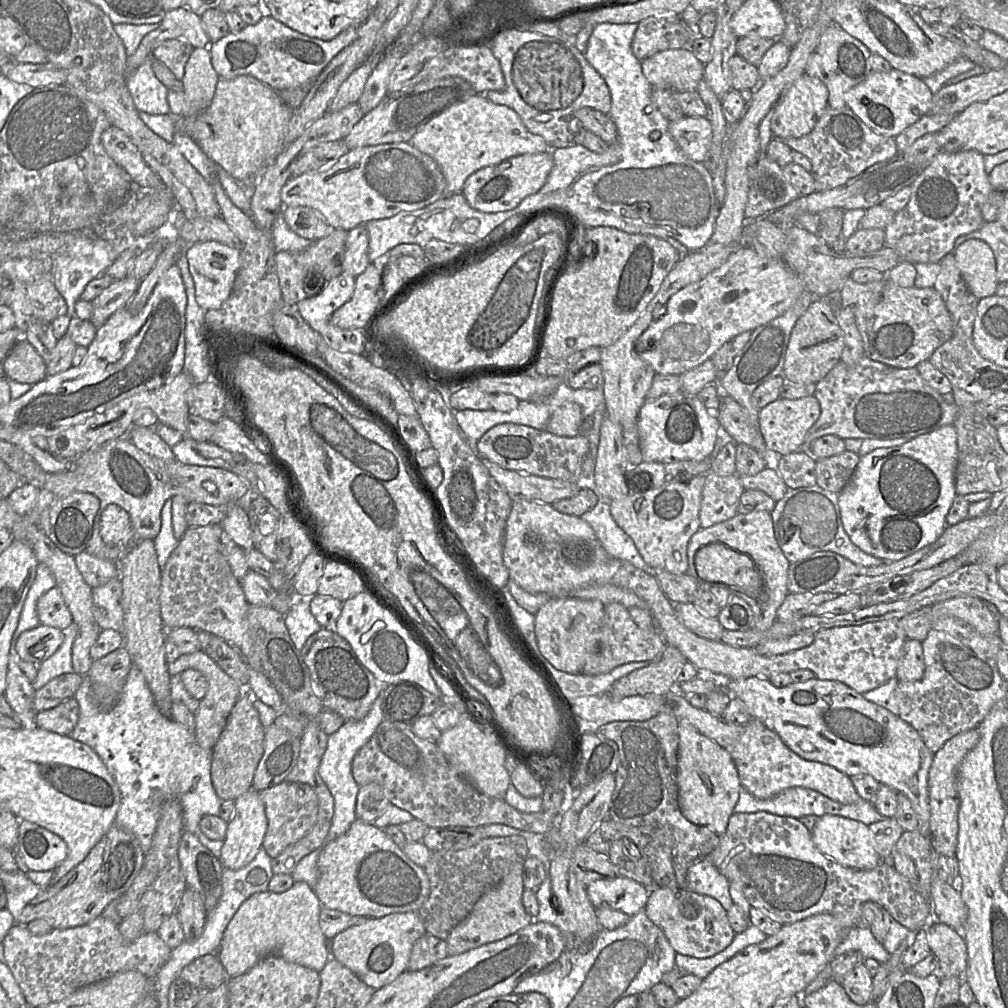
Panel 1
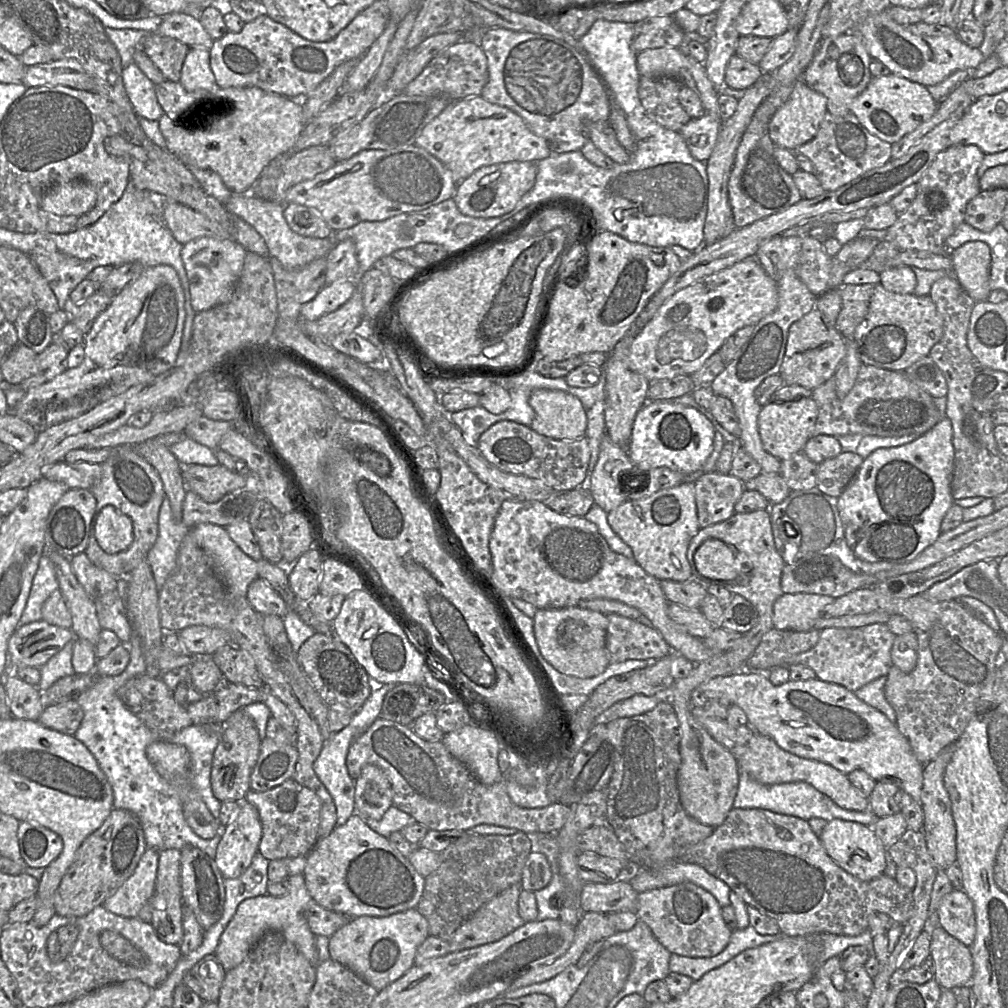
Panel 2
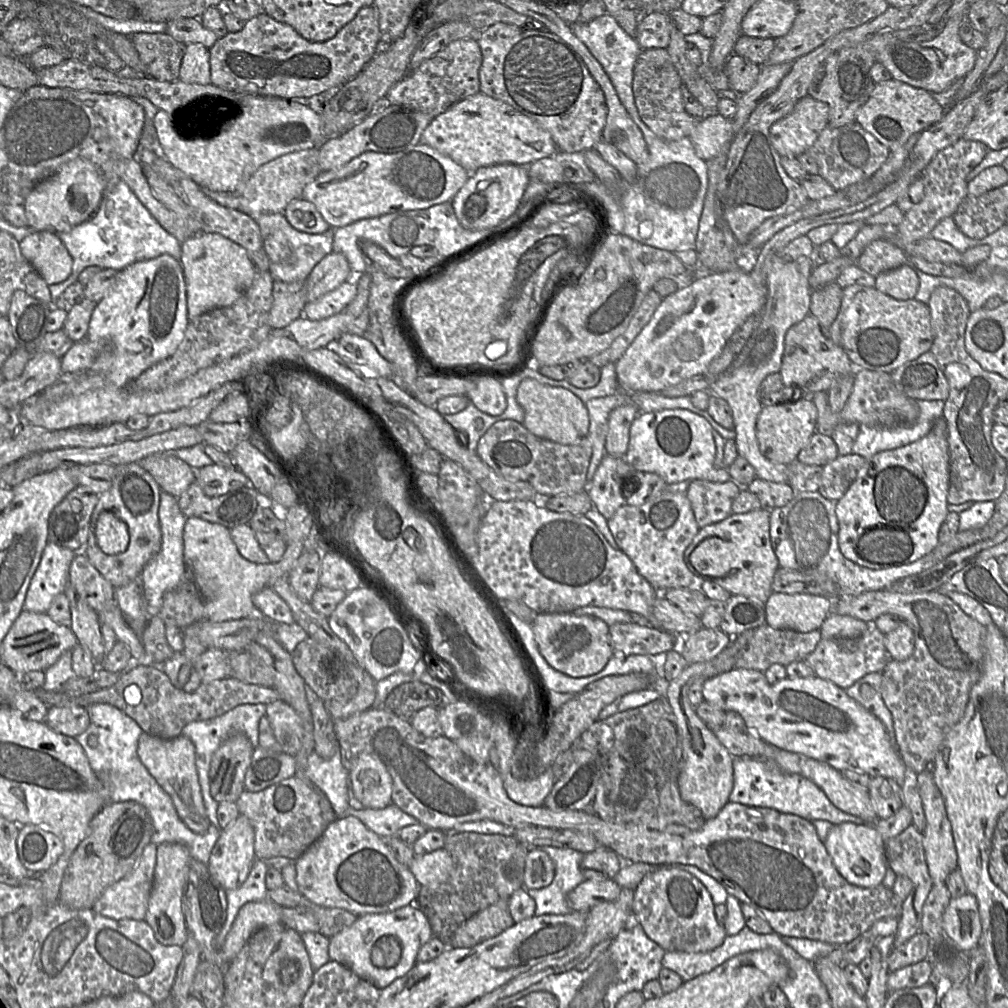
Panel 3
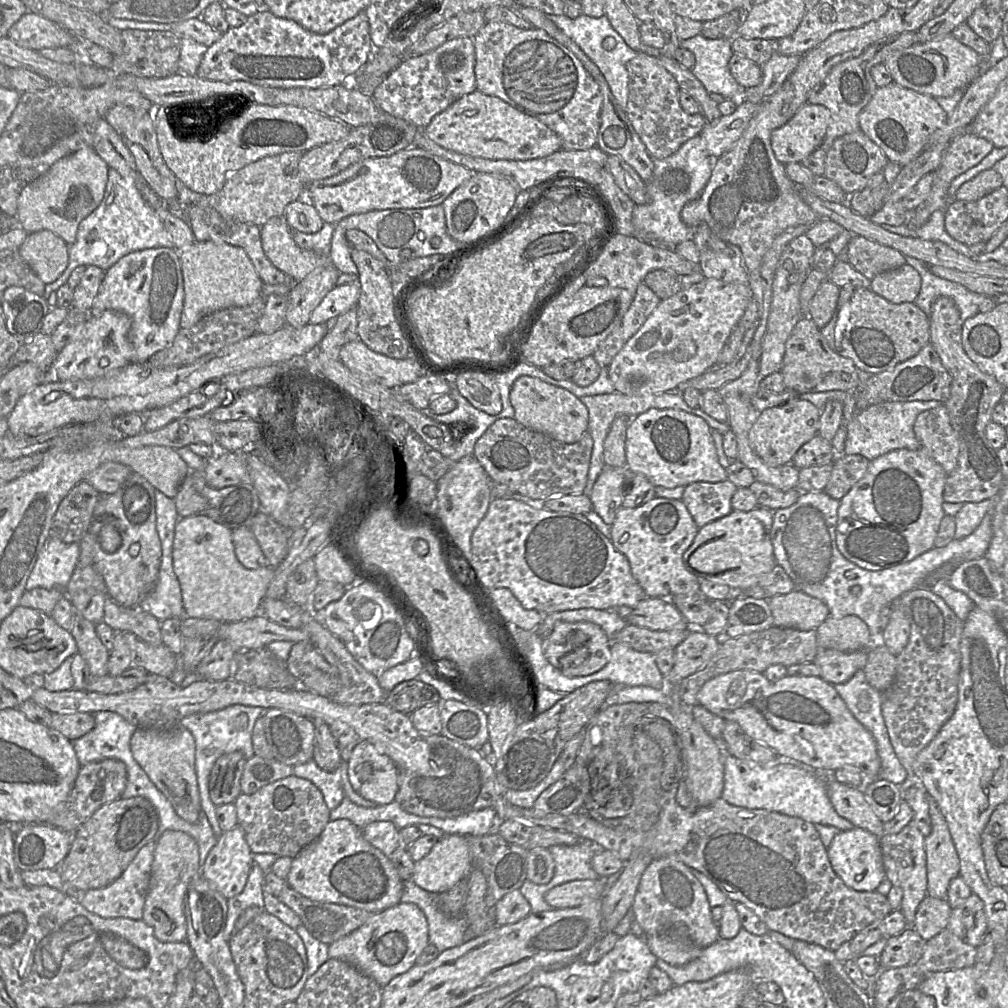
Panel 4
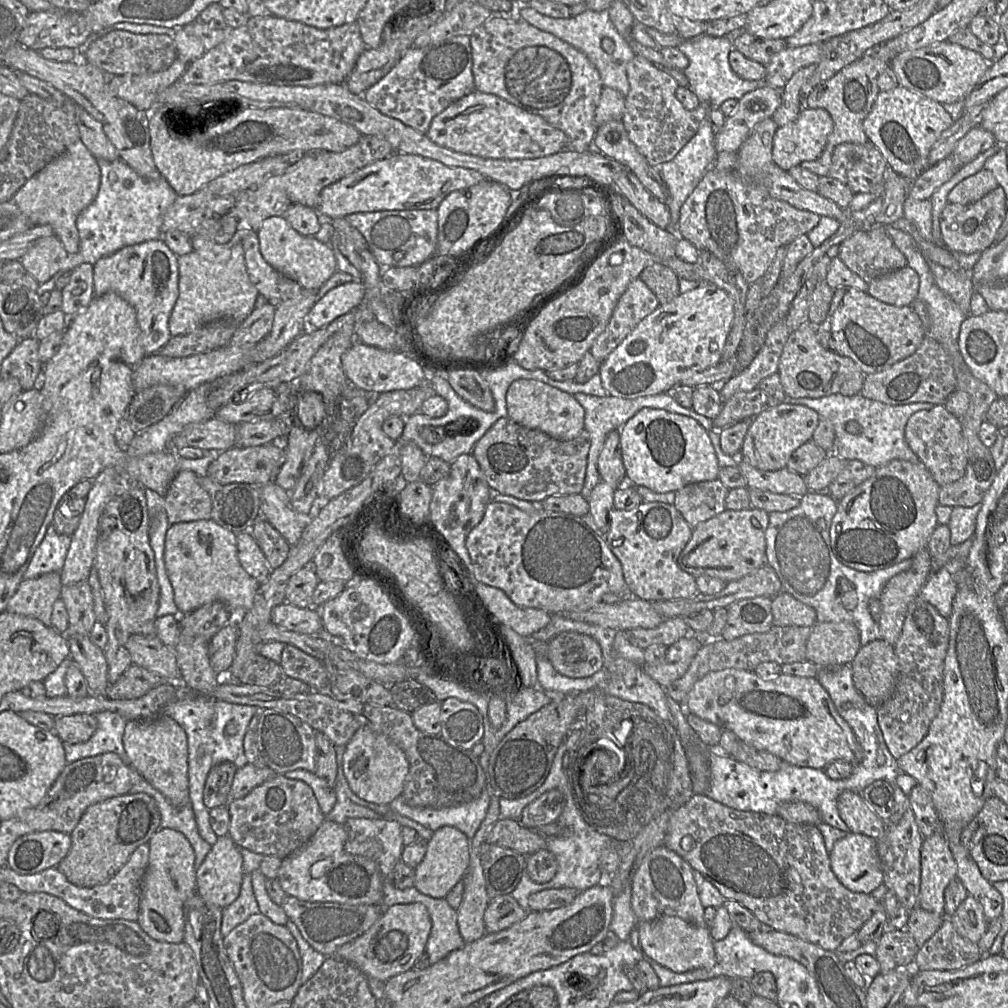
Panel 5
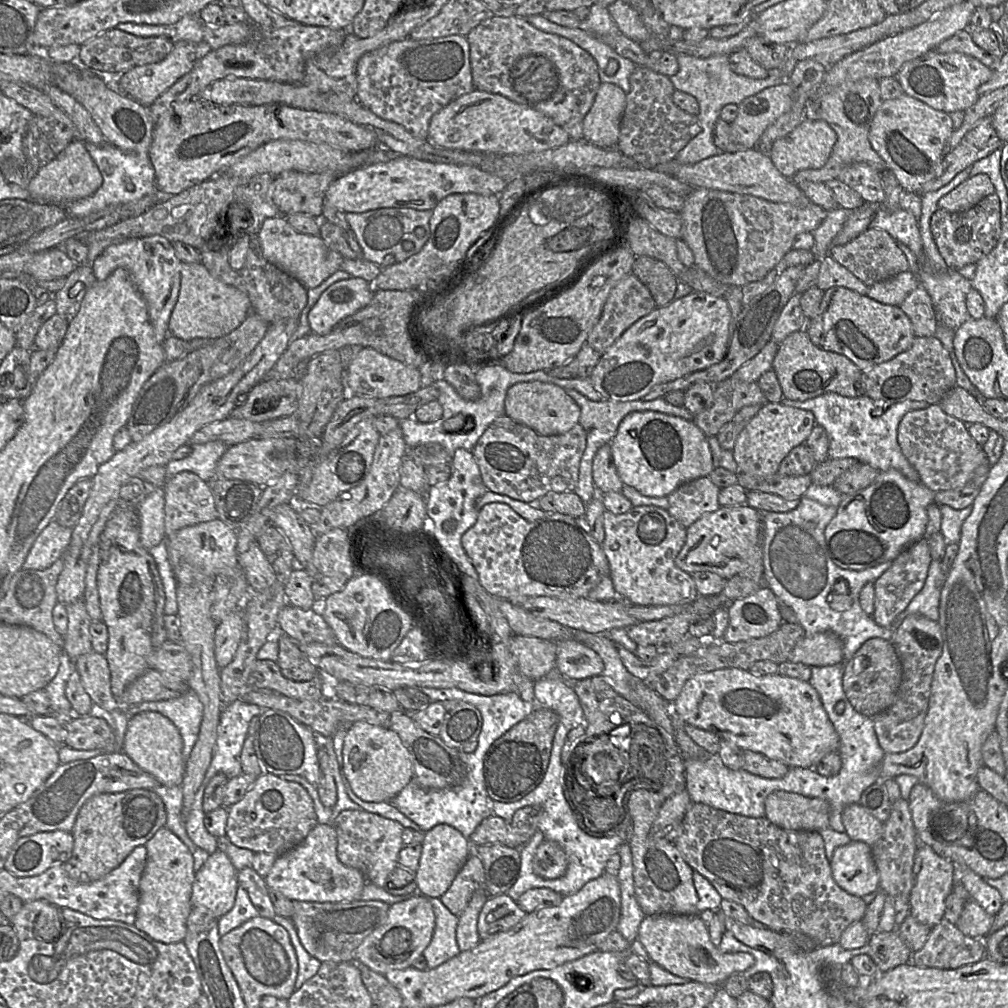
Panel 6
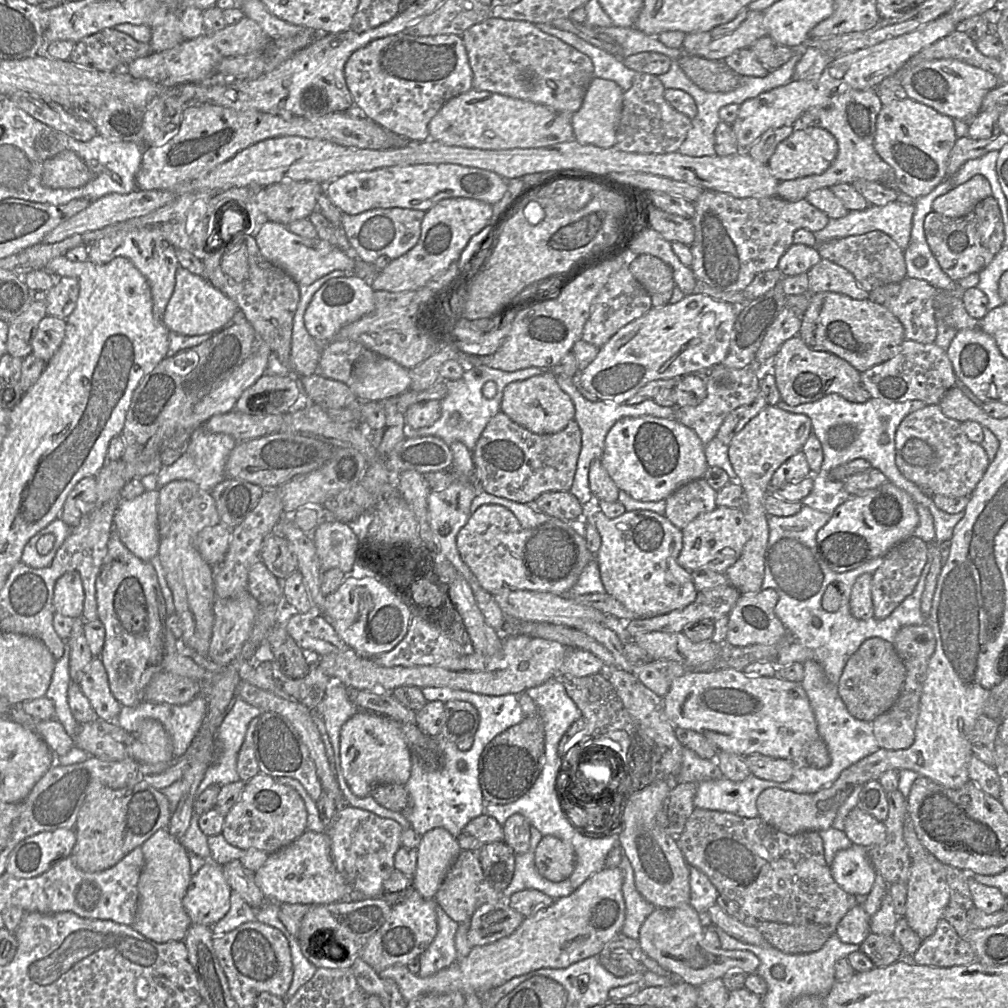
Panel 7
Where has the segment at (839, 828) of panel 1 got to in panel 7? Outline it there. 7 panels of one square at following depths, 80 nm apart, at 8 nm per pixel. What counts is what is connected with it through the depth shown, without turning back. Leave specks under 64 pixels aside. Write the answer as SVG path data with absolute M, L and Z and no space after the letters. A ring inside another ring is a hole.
M860 845L838 851L830 870L835 882L851 895L867 897L875 882L876 870L868 857L868 848Z

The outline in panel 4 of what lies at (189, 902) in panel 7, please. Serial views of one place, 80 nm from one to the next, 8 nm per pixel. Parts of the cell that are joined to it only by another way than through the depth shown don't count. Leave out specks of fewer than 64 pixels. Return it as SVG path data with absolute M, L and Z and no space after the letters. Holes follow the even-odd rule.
M235 826L218 838L200 873L229 899L243 890L253 866L252 856L243 830Z

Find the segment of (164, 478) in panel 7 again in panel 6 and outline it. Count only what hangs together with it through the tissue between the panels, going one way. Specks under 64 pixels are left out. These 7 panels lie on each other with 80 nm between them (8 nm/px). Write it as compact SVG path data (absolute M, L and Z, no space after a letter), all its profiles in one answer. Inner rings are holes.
M221 441L191 444L191 454L183 459L170 460L166 465L168 479L182 471L196 474L204 482L216 477L216 465L228 446Z

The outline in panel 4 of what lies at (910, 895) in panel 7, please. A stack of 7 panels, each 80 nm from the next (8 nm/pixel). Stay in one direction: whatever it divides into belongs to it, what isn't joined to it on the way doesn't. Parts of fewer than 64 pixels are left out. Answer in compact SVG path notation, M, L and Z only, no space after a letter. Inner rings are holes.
M929 797L929 815L932 830L924 840L927 894L933 898L947 899L949 884L959 875L960 862L947 822L932 797Z

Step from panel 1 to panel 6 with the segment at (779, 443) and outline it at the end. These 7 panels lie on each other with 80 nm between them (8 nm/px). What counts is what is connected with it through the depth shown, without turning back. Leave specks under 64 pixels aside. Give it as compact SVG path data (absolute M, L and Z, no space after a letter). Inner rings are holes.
M766 402L740 432L731 450L739 473L757 477L778 473L783 459L794 447L805 444L815 425L814 414L809 410Z

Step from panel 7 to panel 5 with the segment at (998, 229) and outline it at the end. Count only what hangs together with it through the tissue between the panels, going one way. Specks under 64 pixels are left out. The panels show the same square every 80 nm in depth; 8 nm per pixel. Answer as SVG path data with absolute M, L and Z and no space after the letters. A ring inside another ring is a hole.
M1000 186L974 203L966 205L948 203L940 217L941 239L944 246L950 252L982 253L995 242L996 234L1005 219L1006 212L1006 195Z

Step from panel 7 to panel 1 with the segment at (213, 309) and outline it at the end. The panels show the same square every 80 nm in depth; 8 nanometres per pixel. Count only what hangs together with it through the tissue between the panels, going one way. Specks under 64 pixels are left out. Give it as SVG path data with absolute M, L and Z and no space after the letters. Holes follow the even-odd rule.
M209 240L190 244L186 251L189 271L195 287L196 301L204 310L216 309L231 294L240 267L240 248Z

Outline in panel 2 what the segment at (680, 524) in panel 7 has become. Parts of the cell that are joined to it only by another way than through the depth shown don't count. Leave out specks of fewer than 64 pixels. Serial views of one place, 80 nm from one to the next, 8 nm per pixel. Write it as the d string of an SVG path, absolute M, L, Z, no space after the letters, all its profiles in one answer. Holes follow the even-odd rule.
M706 472L694 482L697 519L700 528L722 522L735 514L735 504L745 487L737 477Z

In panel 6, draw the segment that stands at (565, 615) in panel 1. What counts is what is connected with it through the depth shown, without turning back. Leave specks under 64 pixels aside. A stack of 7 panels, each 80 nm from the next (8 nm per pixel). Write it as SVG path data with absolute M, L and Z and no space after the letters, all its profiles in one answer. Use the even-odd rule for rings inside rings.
M562 640L556 643L556 668L565 678L582 680L601 676L604 663L593 649L576 640Z

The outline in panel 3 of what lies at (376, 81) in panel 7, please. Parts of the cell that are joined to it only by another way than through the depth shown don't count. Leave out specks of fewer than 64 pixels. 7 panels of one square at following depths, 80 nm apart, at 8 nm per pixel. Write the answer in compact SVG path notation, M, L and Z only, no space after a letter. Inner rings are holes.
M477 36L453 41L416 69L408 71L389 89L385 100L389 104L404 105L436 117L457 101L480 91L481 63L482 53Z

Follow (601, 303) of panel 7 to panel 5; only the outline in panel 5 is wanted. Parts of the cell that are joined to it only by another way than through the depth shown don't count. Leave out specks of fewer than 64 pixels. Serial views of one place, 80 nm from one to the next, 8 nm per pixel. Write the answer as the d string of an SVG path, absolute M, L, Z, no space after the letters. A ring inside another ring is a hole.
M640 279L632 280L620 296L605 329L594 340L590 352L600 362L624 340L624 338L660 305L656 295Z

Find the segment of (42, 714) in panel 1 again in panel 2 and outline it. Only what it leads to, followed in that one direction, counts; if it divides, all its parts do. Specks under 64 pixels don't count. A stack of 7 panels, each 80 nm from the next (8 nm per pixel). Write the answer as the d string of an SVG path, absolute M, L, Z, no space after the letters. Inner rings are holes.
M68 700L46 705L38 722L57 732L74 735L84 717L83 710L76 700Z

